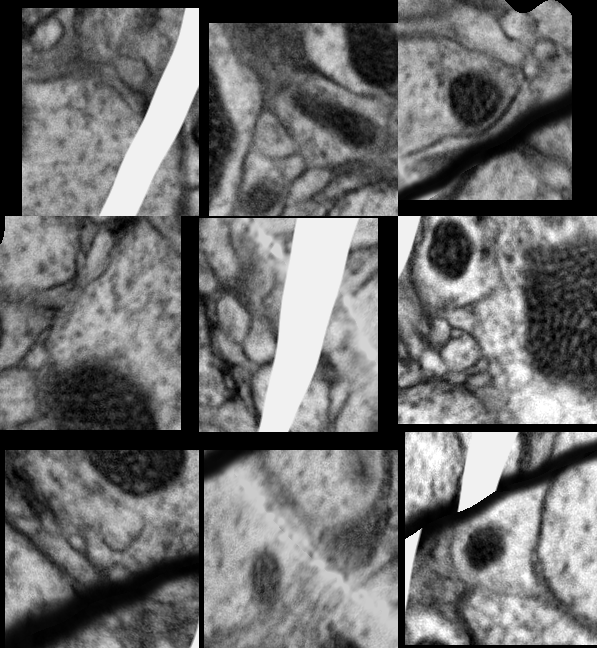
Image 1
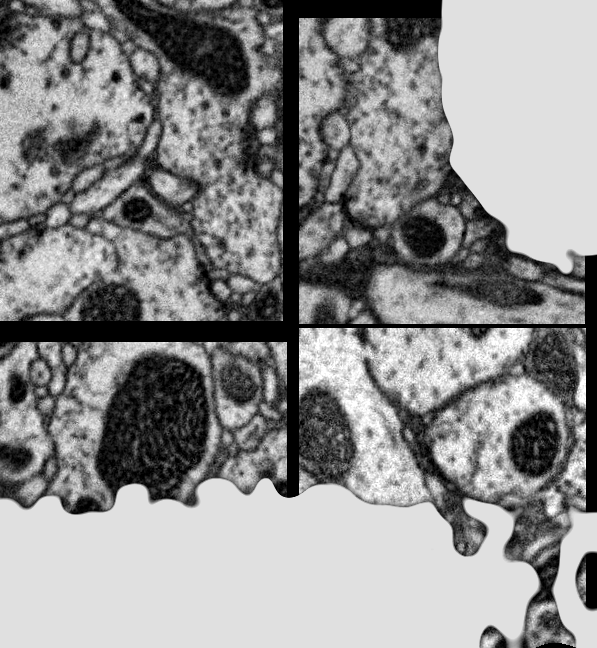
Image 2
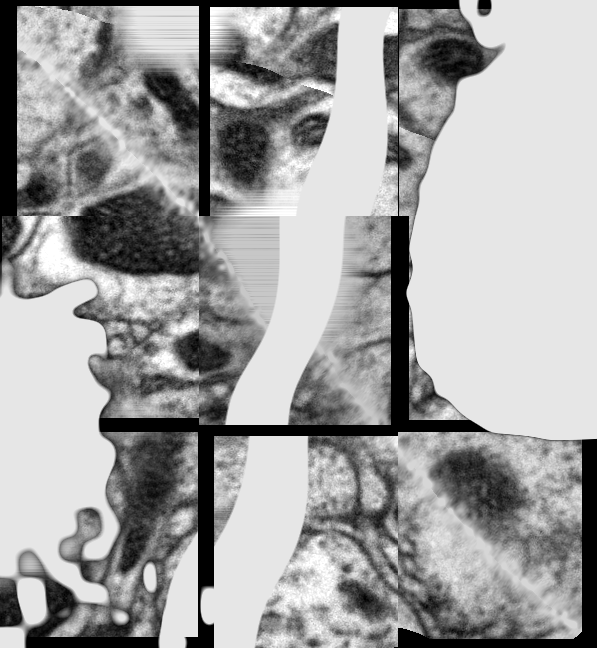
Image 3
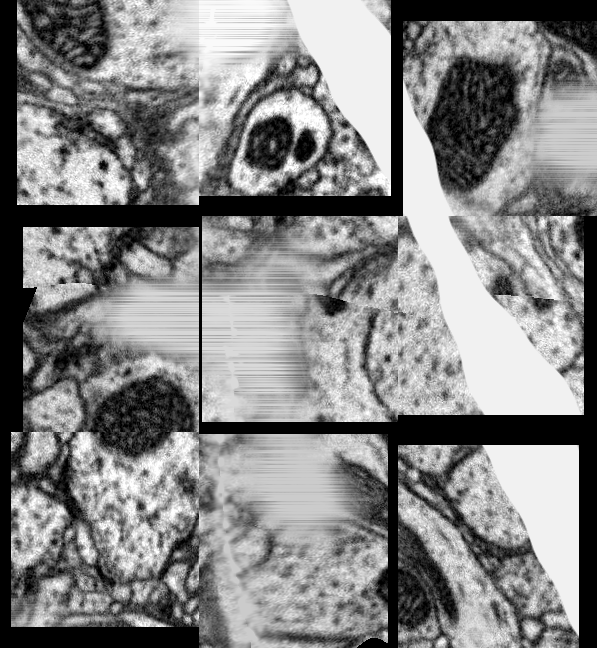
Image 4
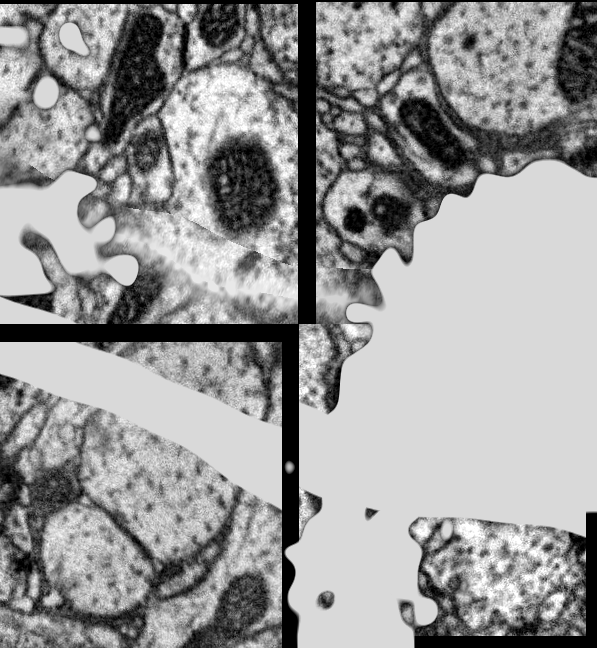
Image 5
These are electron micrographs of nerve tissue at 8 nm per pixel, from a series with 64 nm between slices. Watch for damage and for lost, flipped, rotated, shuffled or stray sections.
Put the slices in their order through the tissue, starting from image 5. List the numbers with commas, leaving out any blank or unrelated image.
5, 4, 1, 3, 2

